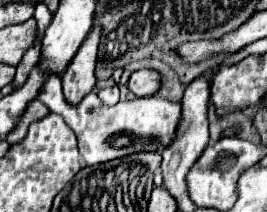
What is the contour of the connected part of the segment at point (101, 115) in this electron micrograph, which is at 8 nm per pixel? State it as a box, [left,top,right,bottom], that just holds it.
[37,75,181,165]

